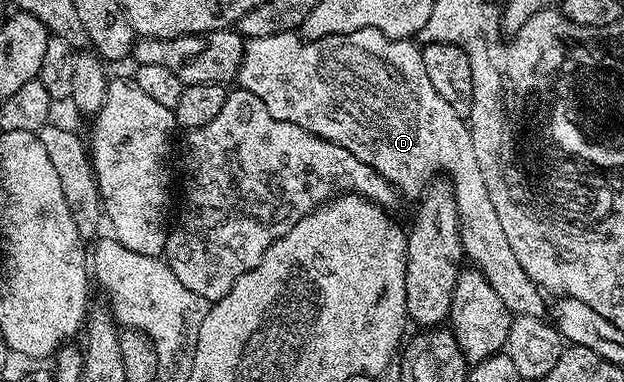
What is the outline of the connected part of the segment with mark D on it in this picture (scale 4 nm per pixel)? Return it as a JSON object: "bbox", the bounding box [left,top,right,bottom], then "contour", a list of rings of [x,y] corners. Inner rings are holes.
{"bbox":[237,27,545,316],"contour":[[[372,27],[361,29],[357,33],[349,33],[348,35],[330,35],[321,41],[304,41],[298,34],[290,31],[281,33],[277,37],[248,39],[243,45],[243,60],[239,66],[237,83],[242,90],[253,93],[253,97],[261,100],[265,105],[265,109],[274,119],[296,123],[298,127],[313,133],[317,137],[328,139],[345,149],[349,149],[349,153],[353,153],[353,157],[357,157],[362,163],[369,165],[377,173],[381,173],[381,177],[385,177],[385,181],[389,181],[400,196],[408,195],[412,201],[418,200],[422,196],[423,188],[432,179],[442,175],[446,176],[452,189],[455,190],[455,204],[459,214],[459,236],[461,237],[464,256],[468,260],[472,259],[475,262],[472,263],[474,270],[481,272],[491,282],[497,297],[501,297],[501,301],[505,301],[505,305],[510,309],[512,316],[542,316],[545,311],[545,303],[543,307],[544,292],[531,280],[529,273],[525,273],[525,269],[521,269],[521,261],[517,261],[517,256],[513,254],[513,249],[509,249],[509,237],[505,237],[505,229],[501,229],[501,220],[497,217],[497,209],[493,209],[493,201],[489,201],[489,189],[485,189],[485,177],[481,177],[480,167],[478,167],[476,162],[476,154],[473,153],[472,138],[470,137],[468,124],[465,122],[464,116],[453,113],[453,108],[437,94],[437,89],[433,89],[433,85],[429,81],[429,73],[425,73],[423,52],[418,46],[415,48],[413,44],[414,42],[411,39],[390,39],[385,37],[385,33],[381,33]]]}

